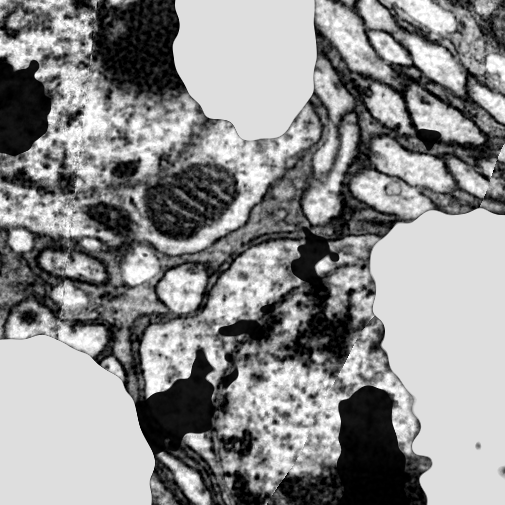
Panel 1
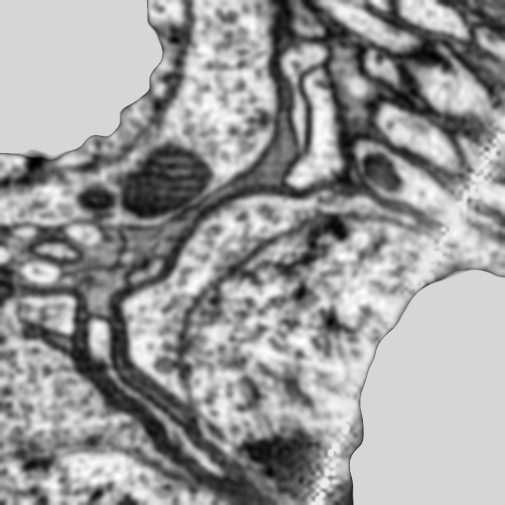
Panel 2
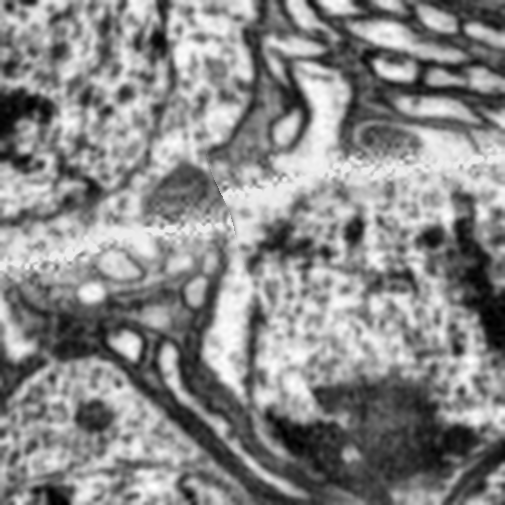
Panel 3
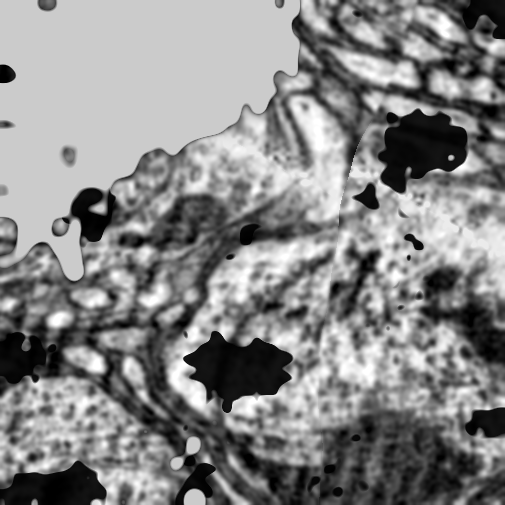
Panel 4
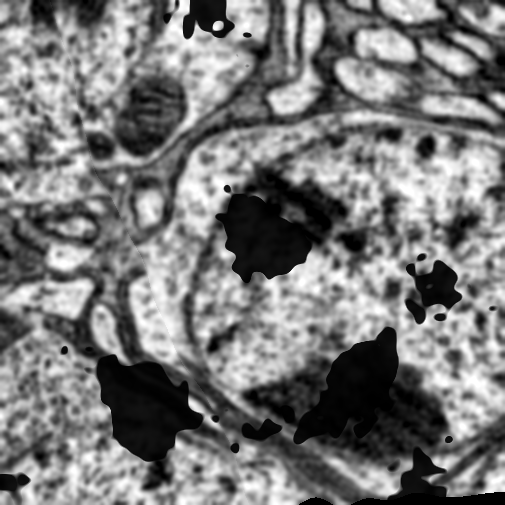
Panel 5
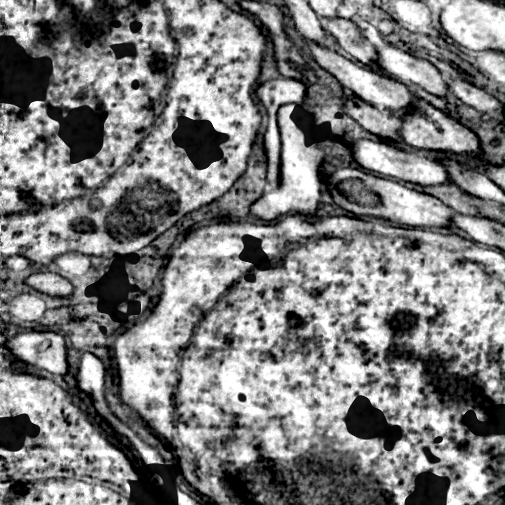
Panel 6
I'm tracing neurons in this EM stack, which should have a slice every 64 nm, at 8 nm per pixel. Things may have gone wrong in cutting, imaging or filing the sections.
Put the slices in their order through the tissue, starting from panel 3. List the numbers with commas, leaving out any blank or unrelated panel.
3, 4, 6, 2, 5, 1

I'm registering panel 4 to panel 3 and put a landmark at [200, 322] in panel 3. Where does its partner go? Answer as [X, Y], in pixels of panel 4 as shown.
[171, 348]

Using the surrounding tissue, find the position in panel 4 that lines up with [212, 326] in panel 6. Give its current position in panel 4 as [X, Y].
[251, 325]

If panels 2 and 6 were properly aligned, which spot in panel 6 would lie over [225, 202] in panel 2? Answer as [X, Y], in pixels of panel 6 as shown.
[190, 228]

